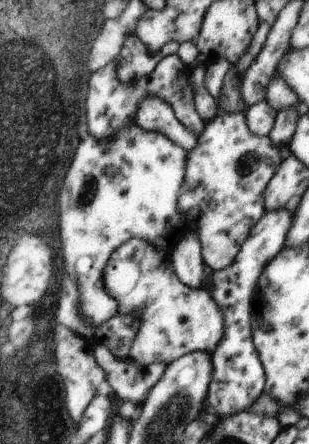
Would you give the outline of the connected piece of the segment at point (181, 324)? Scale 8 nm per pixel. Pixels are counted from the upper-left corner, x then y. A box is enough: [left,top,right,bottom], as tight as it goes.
[104,238,226,364]

